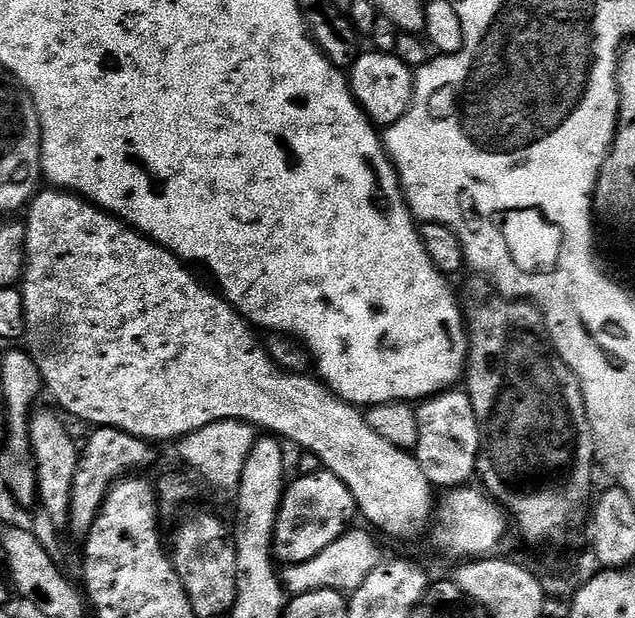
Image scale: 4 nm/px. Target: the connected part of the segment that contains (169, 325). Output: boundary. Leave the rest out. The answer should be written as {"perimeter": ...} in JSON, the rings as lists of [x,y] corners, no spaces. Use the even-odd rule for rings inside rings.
{"perimeter":[[[58,188],[40,189],[26,207],[26,214],[27,265],[23,267],[21,279],[21,289],[25,300],[25,320],[27,321],[25,349],[41,372],[46,393],[48,395],[51,393],[59,401],[58,409],[60,411],[68,410],[73,417],[80,418],[83,422],[92,422],[90,424],[92,427],[112,426],[138,438],[146,438],[152,444],[167,442],[170,438],[178,440],[187,434],[196,434],[198,430],[214,422],[250,422],[252,426],[268,435],[278,436],[283,440],[288,438],[293,445],[300,446],[298,448],[300,451],[316,454],[323,462],[323,470],[337,476],[345,484],[345,488],[349,488],[349,492],[353,492],[356,511],[362,517],[364,514],[372,522],[370,525],[380,535],[388,534],[391,538],[415,538],[426,528],[427,521],[436,517],[436,487],[431,485],[425,472],[421,472],[421,464],[417,464],[414,453],[401,448],[393,448],[393,444],[381,440],[381,436],[377,436],[377,432],[373,432],[373,428],[369,428],[366,413],[360,407],[343,401],[338,394],[328,390],[322,381],[316,380],[314,377],[311,379],[311,376],[307,374],[289,374],[282,370],[267,355],[266,345],[261,338],[258,338],[260,335],[252,329],[247,319],[214,289],[211,291],[209,287],[202,286],[187,271],[190,269],[175,255],[170,254],[165,247],[158,246],[156,242],[152,242],[138,230],[131,229],[127,223],[115,217],[114,214],[108,214],[106,210],[99,209],[86,198]]]}

